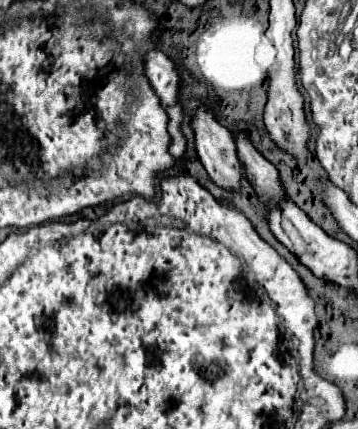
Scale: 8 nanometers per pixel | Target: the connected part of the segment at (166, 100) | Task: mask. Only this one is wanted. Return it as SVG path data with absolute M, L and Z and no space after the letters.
M151 49L145 53L143 67L145 67L145 77L149 79L149 85L153 87L155 95L159 97L163 109L177 105L179 75L173 67L173 61L165 53Z

